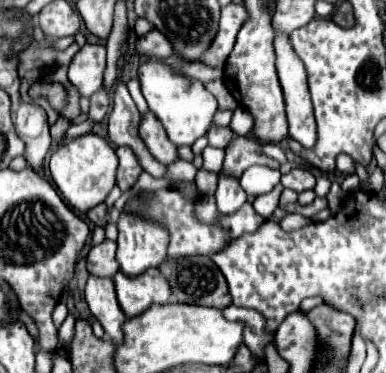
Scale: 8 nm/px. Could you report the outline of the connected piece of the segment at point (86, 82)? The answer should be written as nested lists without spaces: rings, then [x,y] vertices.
[[[85,43],[71,59],[69,81],[79,89],[83,97],[91,97],[103,85],[105,71],[105,47]]]

